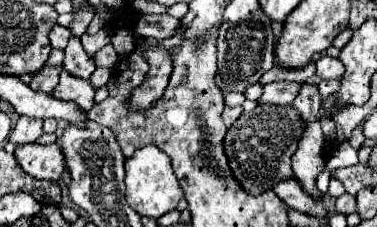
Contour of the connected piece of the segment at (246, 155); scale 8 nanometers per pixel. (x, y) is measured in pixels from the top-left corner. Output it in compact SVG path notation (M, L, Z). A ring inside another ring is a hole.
M257 105L251 113L243 113L227 131L223 139L225 155L237 183L251 195L261 195L269 191L279 181L295 179L291 169L293 151L305 133L305 125L291 105Z

